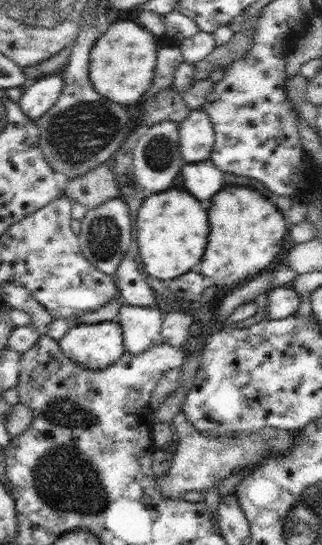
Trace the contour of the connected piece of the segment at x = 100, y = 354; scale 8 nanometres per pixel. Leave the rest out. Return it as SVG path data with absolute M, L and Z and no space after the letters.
M117 320L72 325L69 332L57 342L64 355L84 369L106 369L126 352Z

